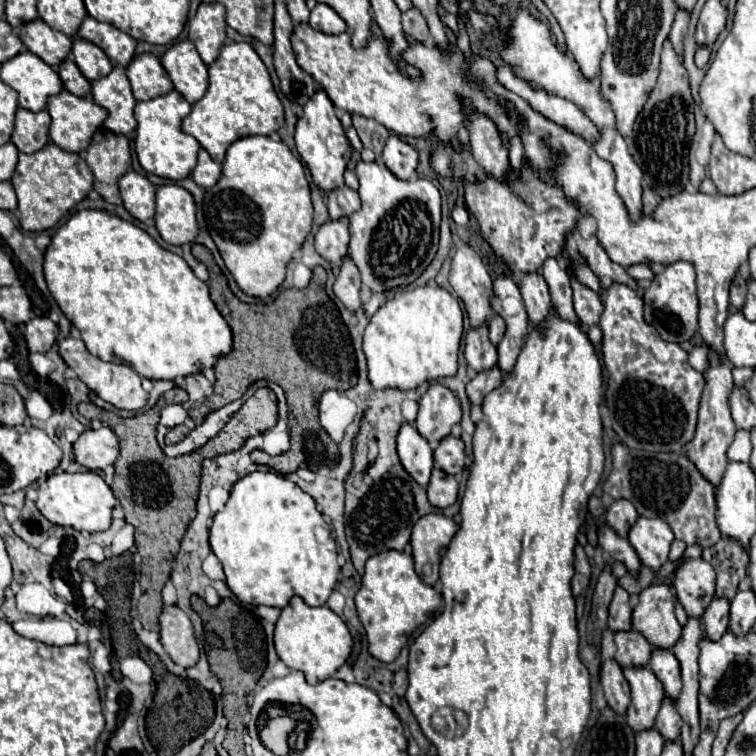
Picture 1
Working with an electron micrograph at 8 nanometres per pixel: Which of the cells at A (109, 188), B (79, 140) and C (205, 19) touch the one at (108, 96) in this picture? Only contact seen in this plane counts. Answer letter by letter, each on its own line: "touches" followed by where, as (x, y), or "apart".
A: touches (115, 132)
B: touches (101, 107)
C: apart

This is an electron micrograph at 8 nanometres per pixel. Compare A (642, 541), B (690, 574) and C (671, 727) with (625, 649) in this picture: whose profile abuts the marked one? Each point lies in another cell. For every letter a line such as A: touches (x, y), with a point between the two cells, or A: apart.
A: apart
B: apart
C: apart

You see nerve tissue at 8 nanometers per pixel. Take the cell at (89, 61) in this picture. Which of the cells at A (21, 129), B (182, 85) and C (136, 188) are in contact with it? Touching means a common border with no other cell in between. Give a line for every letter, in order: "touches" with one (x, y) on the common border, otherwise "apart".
A: apart
B: apart
C: apart

